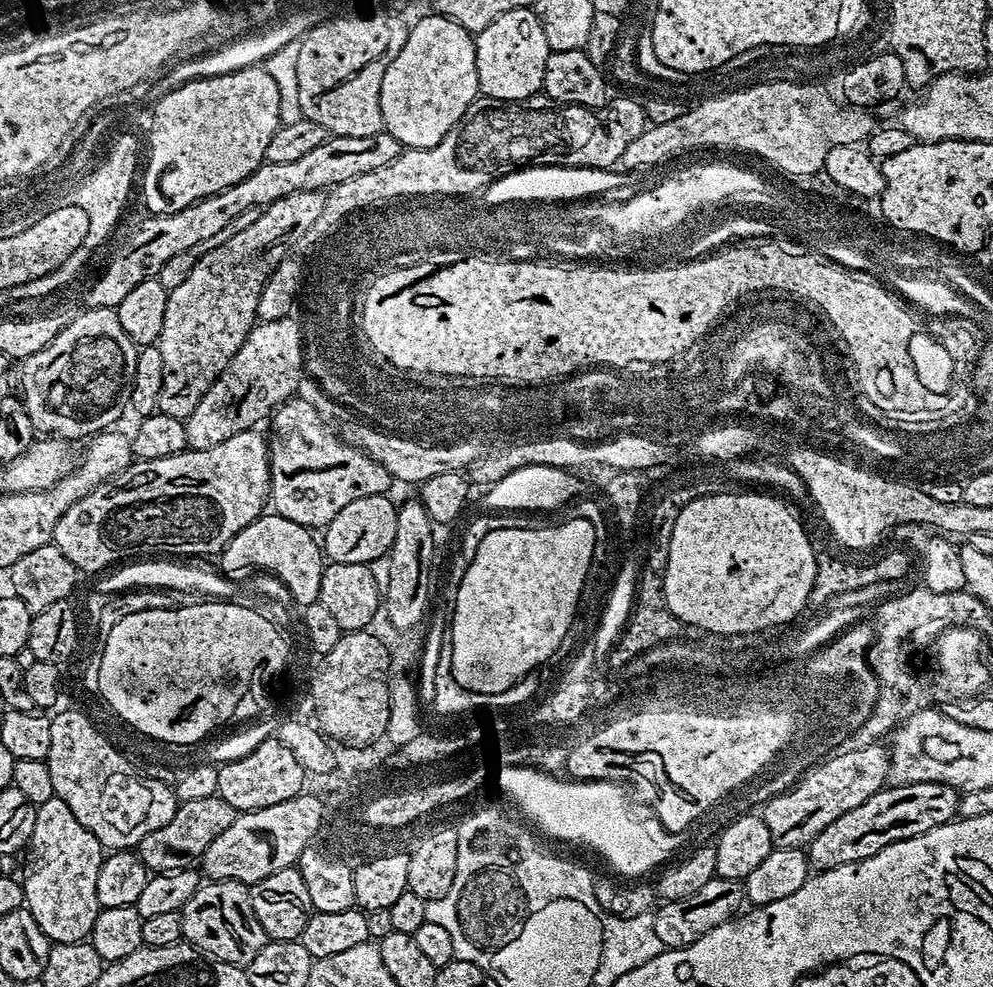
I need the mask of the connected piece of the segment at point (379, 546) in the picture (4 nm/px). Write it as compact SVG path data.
M391 495L358 498L343 510L338 510L334 518L323 529L322 551L331 563L354 562L371 565L379 556L387 557L392 551L392 543L398 534L399 511L392 505Z

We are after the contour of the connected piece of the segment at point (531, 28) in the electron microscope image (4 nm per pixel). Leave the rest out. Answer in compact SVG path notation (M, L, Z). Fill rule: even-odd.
M519 8L502 14L486 30L482 30L476 37L476 69L480 92L495 100L524 100L528 96L537 95L544 86L544 71L548 57L548 43L546 34L542 34L542 26L538 22L532 8Z

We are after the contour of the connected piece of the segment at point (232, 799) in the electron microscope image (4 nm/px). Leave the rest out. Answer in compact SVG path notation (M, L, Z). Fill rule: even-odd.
M279 738L262 742L257 749L236 761L221 763L216 773L218 774L216 795L230 802L230 806L234 806L237 813L266 810L266 806L278 806L278 802L290 802L290 798L299 796L305 791L304 767Z

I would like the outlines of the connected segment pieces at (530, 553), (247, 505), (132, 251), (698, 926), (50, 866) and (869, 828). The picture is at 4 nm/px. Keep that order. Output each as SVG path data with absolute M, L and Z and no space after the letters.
M591 519L568 520L557 528L505 528L499 526L482 538L481 545L476 553L468 560L468 569L461 585L454 589L456 595L456 609L450 613L450 623L454 626L456 637L456 656L454 658L454 670L462 681L462 686L467 689L480 688L484 692L496 692L496 688L504 688L504 684L510 683L510 678L520 676L524 668L532 668L532 664L541 661L547 665L551 656L560 648L568 627L572 624L572 615L578 612L576 605L576 588L580 588L580 576L588 576L588 552L592 552L592 543L595 541L595 530Z
M260 430L234 434L234 438L226 438L226 442L206 450L185 450L170 458L136 460L124 472L109 478L88 496L74 502L54 526L51 543L56 544L81 573L100 574L129 558L148 558L153 554L163 554L168 558L215 557L243 528L248 528L250 522L262 515L271 490L269 441L264 441Z
M383 131L370 134L367 138L346 138L345 136L332 136L325 140L322 146L314 146L310 154L302 154L298 162L265 162L258 170L254 170L242 182L230 186L213 196L202 198L197 204L186 206L186 210L178 210L174 214L161 216L149 215L136 228L136 233L129 238L112 256L104 277L88 292L87 307L111 308L115 310L138 286L138 282L146 282L159 277L162 266L174 258L174 254L182 254L202 242L206 238L214 238L224 227L230 226L238 214L251 208L261 210L268 205L278 202L278 198L286 198L290 194L299 192L324 192L331 190L336 184L347 182L349 178L358 178L358 174L370 174L370 170L379 170L394 158L398 158L402 145L398 138Z
M716 876L710 882L706 882L706 886L694 890L694 894L690 894L686 898L663 901L651 913L654 934L658 934L658 942L662 942L665 949L685 948L698 942L698 938L702 938L702 934L733 919L741 911L740 904L744 903L744 886L741 881Z
M54 795L50 802L42 802L36 808L34 834L28 839L28 861L22 875L24 902L52 944L87 941L91 937L101 909L96 883L105 855L98 838L74 818L74 810L62 798Z
M914 782L913 784L892 784L875 792L862 806L854 806L854 810L846 810L842 818L834 818L826 830L822 830L806 846L809 869L825 872L838 866L859 864L861 860L878 854L886 846L894 842L902 842L906 838L914 838L918 834L926 834L926 830L934 830L943 824L950 824L957 819L956 807L960 801L960 792L949 784L942 782Z

